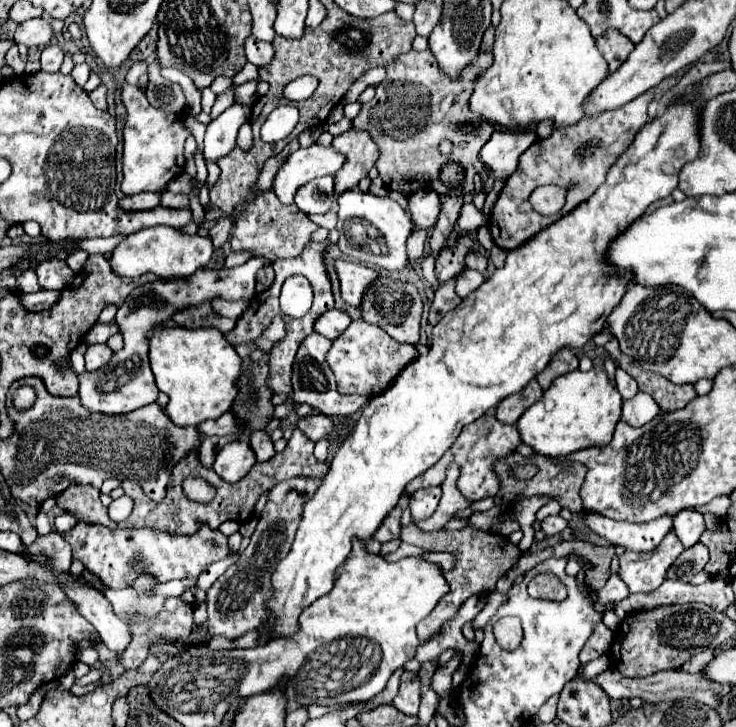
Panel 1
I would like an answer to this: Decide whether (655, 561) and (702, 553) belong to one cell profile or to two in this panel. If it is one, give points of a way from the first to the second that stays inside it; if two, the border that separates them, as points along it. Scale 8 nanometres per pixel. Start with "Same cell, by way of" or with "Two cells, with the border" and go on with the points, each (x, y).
Two cells, with the border (666, 580), (666, 574), (669, 570), (669, 567), (675, 562), (675, 559), (677, 559), (677, 557), (686, 548)

